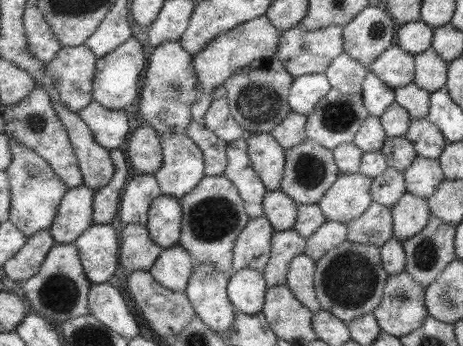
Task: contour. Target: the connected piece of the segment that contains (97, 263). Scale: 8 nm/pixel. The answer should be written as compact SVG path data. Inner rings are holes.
M94 224L75 241L87 276L96 284L106 283L118 269L118 233L111 224Z

